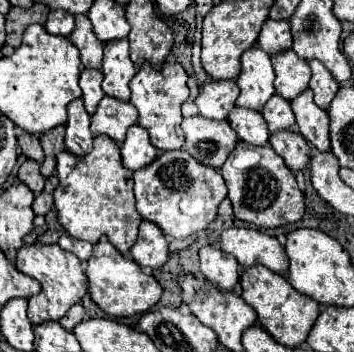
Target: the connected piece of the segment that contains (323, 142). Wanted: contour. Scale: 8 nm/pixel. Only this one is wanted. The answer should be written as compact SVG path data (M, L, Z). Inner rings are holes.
M305 89L297 99L291 101L291 109L297 119L299 133L319 151L329 151L329 117L327 111L313 101L313 91Z

